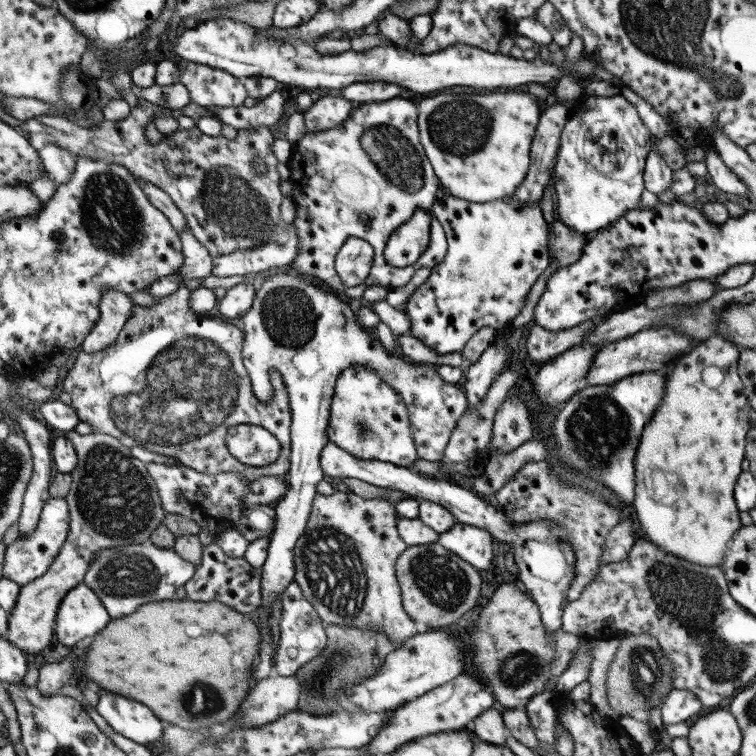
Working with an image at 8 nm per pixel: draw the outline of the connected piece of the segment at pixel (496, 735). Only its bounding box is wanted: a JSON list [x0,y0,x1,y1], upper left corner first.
[471,707,510,747]

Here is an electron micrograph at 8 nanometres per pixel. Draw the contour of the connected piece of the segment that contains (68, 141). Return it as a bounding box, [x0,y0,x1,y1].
[20,96,287,256]

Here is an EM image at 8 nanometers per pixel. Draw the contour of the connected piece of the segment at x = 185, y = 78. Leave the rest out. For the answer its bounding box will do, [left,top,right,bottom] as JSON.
[175,59,248,108]

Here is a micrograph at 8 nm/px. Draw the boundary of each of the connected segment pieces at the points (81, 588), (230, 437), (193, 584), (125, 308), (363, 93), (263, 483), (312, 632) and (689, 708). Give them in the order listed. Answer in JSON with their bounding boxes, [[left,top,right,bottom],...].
[[56,583,110,647],[225,423,281,466],[184,541,262,615],[78,288,134,354],[342,82,405,104],[243,476,288,508],[274,581,328,676],[660,689,702,726]]

